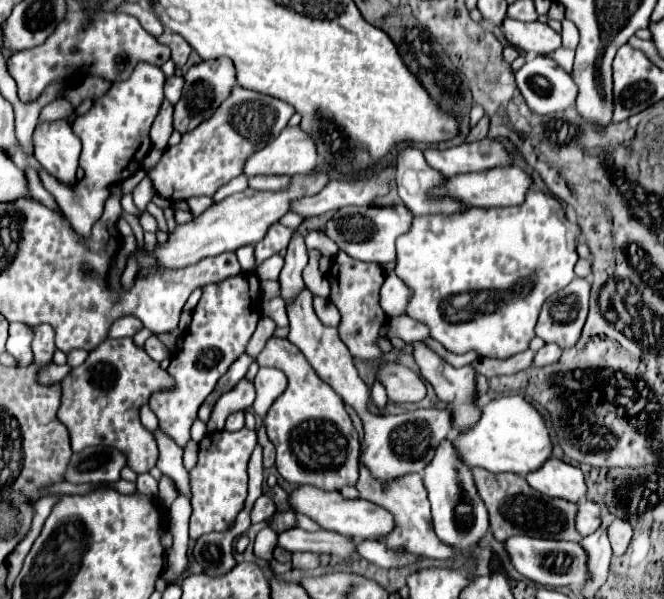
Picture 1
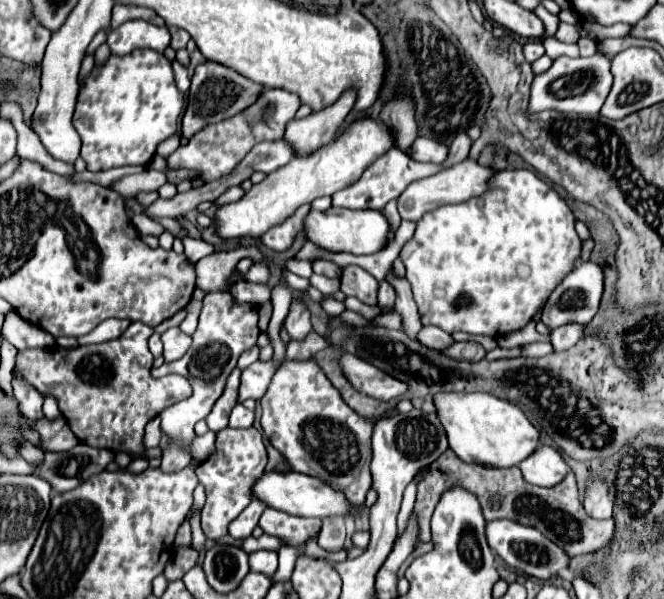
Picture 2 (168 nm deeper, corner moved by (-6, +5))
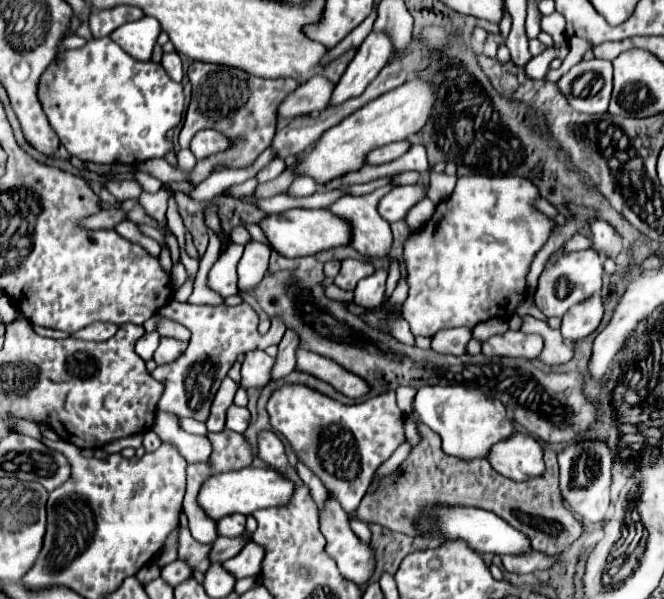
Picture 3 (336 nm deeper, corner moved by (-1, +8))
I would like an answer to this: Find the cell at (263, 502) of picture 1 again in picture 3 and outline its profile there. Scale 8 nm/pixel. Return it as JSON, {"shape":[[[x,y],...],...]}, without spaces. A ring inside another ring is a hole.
{"shape":[[[242,514],[224,516],[224,518],[218,522],[218,536],[234,538],[234,536],[244,534],[244,522],[246,522],[246,516],[242,516]]]}

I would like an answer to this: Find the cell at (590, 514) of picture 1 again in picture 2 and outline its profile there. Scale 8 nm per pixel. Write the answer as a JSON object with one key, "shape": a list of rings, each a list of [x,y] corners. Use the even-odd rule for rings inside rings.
{"shape":[[[593,481],[583,499],[587,515],[593,519],[609,519],[613,515],[613,501],[609,499],[607,485],[601,481]]]}

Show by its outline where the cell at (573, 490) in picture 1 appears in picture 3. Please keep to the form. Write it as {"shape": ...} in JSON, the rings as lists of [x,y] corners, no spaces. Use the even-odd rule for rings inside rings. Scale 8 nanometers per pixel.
{"shape":[[[514,432],[514,436],[510,436],[510,440],[502,440],[502,444],[494,444],[486,460],[496,472],[516,482],[540,476],[546,468],[542,444],[522,432]]]}

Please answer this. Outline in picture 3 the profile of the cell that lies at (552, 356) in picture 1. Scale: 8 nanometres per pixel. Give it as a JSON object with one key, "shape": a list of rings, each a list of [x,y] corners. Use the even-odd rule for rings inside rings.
{"shape":[[[594,294],[582,300],[582,304],[574,304],[574,308],[566,312],[560,332],[568,340],[582,340],[600,326],[602,316],[604,316],[604,300],[600,294]]]}

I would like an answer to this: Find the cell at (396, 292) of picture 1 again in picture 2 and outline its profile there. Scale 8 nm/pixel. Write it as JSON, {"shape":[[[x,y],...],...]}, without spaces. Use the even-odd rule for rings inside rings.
{"shape":[[[381,281],[381,285],[379,285],[379,307],[391,309],[391,313],[393,313],[395,311],[393,303],[395,303],[395,287]]]}

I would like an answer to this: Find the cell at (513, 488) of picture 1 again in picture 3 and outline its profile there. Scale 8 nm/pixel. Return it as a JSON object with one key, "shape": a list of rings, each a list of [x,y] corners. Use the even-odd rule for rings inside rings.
{"shape":[[[418,424],[420,442],[412,448],[410,456],[400,464],[398,470],[380,478],[376,490],[368,490],[360,506],[352,514],[366,524],[380,524],[392,532],[404,532],[414,536],[414,520],[418,512],[428,504],[450,504],[450,506],[474,506],[490,510],[504,518],[516,530],[528,536],[534,550],[546,554],[558,554],[566,550],[574,540],[580,538],[584,526],[564,508],[558,488],[558,462],[556,452],[544,446],[546,472],[534,480],[514,482],[494,472],[486,460],[458,460],[442,452],[440,436],[424,424]]]}

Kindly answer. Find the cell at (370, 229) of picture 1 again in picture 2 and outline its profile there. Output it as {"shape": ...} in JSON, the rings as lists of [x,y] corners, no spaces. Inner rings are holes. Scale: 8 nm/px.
{"shape":[[[331,207],[323,213],[309,211],[309,215],[305,217],[307,239],[329,251],[347,251],[353,255],[379,253],[391,241],[389,231],[391,231],[391,223],[383,211],[351,211],[343,207]]]}

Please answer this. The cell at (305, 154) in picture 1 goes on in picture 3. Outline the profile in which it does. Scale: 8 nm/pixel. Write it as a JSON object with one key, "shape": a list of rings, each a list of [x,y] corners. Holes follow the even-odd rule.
{"shape":[[[370,32],[366,40],[360,44],[354,60],[348,64],[340,82],[336,84],[330,104],[336,106],[354,96],[360,96],[370,84],[370,80],[374,80],[378,72],[386,66],[386,62],[392,58],[392,52],[394,44],[388,34]]]}

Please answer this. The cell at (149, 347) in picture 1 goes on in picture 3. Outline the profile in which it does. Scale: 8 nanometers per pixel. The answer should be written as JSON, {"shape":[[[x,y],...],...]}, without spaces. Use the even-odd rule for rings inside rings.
{"shape":[[[158,332],[144,334],[144,336],[136,342],[136,352],[138,352],[144,360],[150,360],[152,354],[156,352],[156,348],[158,348],[158,340],[160,340],[160,334],[158,334]]]}

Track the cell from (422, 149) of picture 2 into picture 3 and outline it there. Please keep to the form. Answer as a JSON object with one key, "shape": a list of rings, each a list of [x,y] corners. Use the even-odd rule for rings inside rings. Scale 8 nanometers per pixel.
{"shape":[[[410,140],[386,144],[386,146],[376,148],[374,152],[370,152],[370,156],[366,156],[366,164],[386,164],[386,162],[392,162],[392,160],[400,158],[408,148],[410,148]]]}

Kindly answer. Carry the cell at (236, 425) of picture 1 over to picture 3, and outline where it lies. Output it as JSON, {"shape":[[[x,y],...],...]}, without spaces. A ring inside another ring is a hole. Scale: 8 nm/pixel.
{"shape":[[[232,404],[226,412],[226,428],[234,430],[234,432],[244,432],[248,428],[248,422],[250,422],[250,412],[248,408],[240,408],[236,404]]]}

